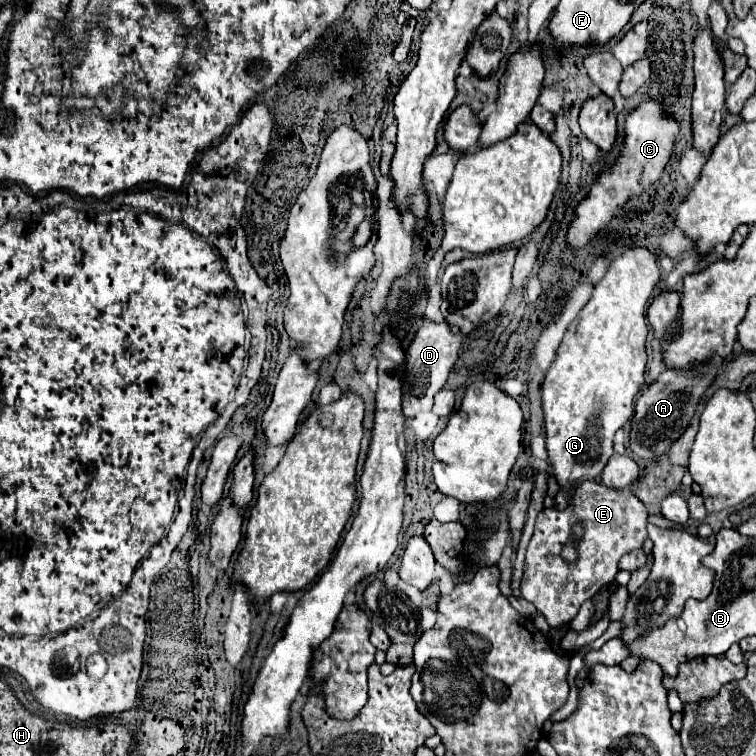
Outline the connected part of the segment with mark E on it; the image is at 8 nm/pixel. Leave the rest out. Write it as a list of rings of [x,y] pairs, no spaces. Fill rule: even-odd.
[[[584,481],[572,499],[572,505],[558,511],[554,507],[538,513],[534,535],[526,551],[526,567],[522,577],[522,597],[536,605],[550,627],[568,623],[586,599],[592,599],[602,587],[610,585],[618,573],[618,559],[642,547],[646,541],[648,511],[646,505],[630,491],[608,489],[596,481]],[[582,525],[584,533],[578,539],[578,559],[568,563],[562,557],[564,543],[572,537],[572,527]]]

